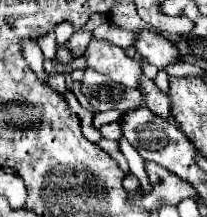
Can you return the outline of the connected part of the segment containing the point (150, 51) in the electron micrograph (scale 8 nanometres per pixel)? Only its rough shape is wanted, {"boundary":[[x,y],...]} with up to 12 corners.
{"boundary":[[138,33],[136,51],[146,63],[164,69],[182,61],[162,33]]}

